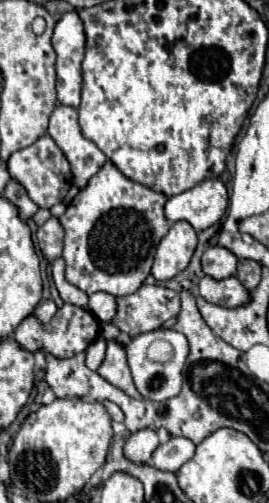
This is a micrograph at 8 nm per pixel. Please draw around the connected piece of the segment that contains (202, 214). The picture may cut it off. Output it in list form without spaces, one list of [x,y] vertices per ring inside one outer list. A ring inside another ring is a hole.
[[[220,177],[206,179],[192,189],[168,197],[164,215],[170,223],[188,221],[198,233],[220,221],[228,205],[228,193]]]

